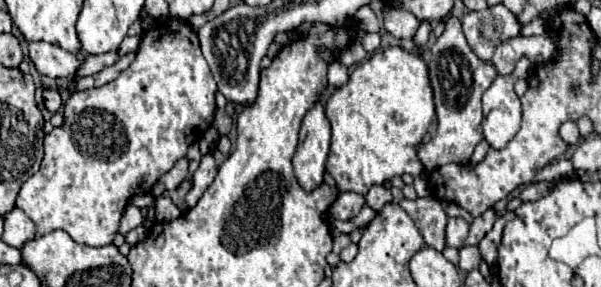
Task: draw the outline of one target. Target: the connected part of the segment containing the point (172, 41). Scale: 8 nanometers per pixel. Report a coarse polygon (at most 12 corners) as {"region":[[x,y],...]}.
{"region":[[192,24],[142,34],[74,92],[16,206],[38,234],[112,244],[212,126]]}

